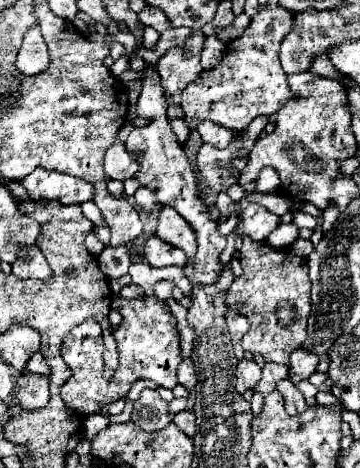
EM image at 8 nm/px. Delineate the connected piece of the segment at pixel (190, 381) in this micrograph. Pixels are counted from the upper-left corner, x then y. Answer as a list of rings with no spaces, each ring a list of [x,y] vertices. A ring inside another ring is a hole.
[[[184,358],[180,362],[180,366],[178,366],[178,382],[188,390],[192,390],[196,386],[196,372],[194,372],[194,364],[192,364],[190,358]]]

